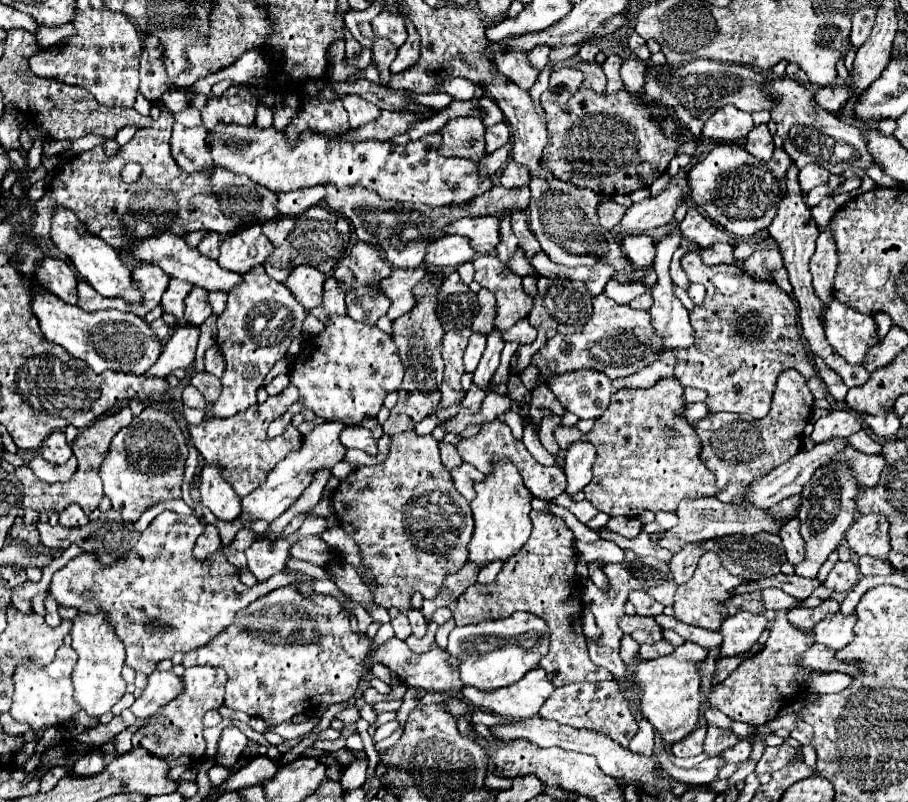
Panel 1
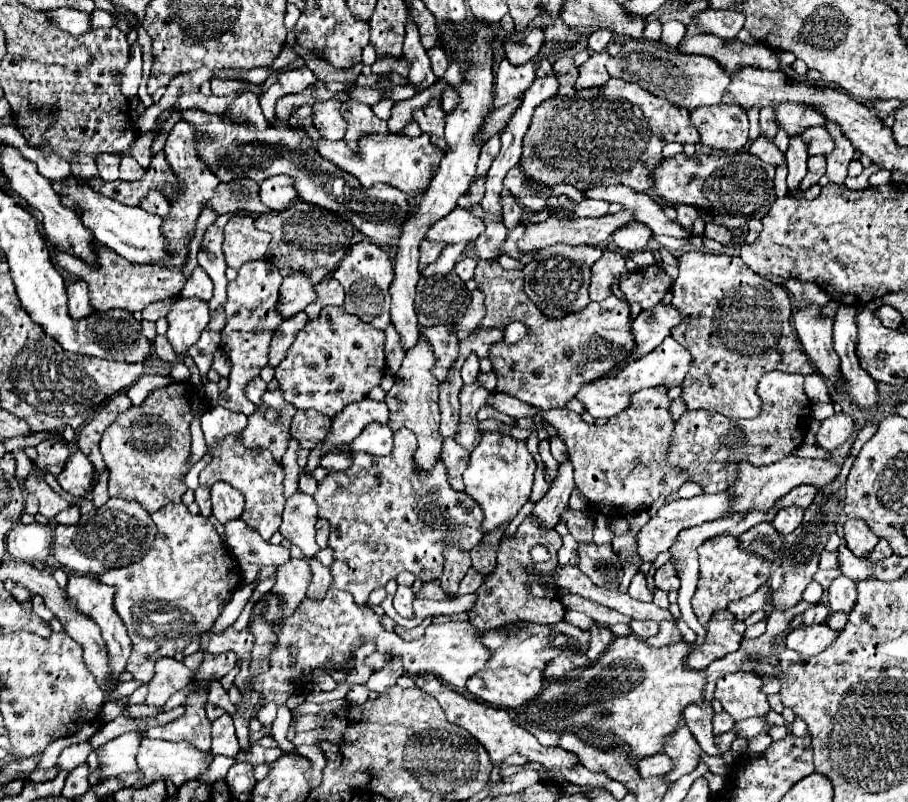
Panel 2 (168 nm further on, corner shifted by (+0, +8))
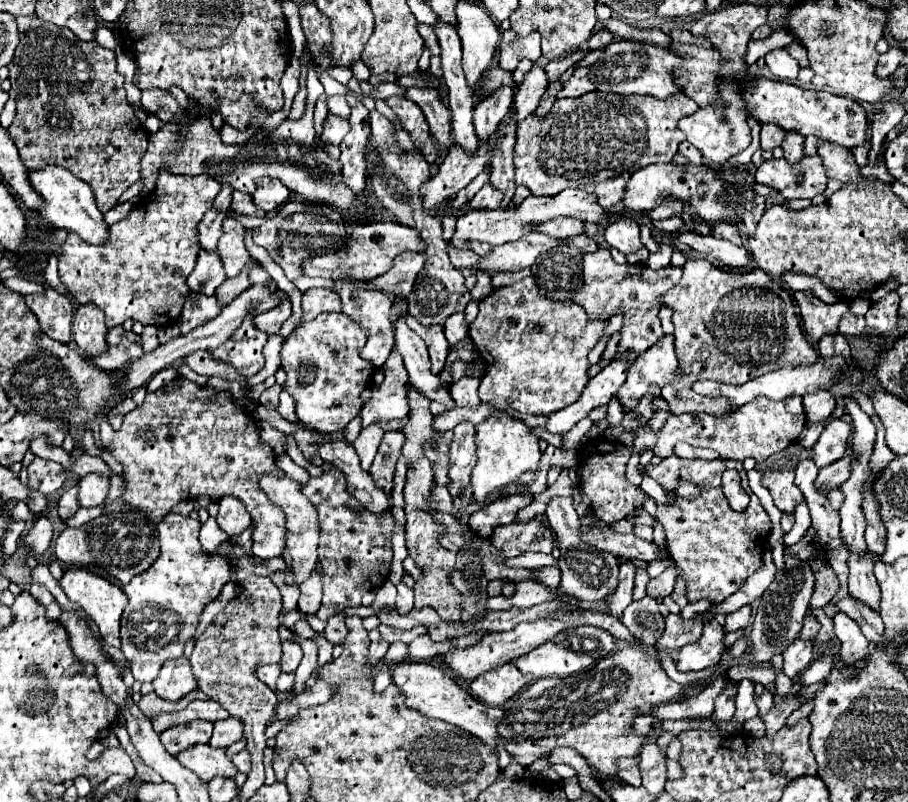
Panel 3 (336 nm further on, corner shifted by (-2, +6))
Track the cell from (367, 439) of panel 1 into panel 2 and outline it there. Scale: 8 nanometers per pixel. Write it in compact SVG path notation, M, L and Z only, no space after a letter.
M369 424L349 446L351 452L367 452L375 456L389 456L393 448L393 432L387 424Z

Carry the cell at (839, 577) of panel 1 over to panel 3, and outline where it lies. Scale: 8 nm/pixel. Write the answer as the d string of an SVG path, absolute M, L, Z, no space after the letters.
M843 612L835 614L835 634L837 640L841 642L841 650L839 650L839 658L843 664L851 666L863 658L867 658L867 638L863 636L863 632L859 630L859 626L855 626L855 622L851 622L851 618L847 618Z

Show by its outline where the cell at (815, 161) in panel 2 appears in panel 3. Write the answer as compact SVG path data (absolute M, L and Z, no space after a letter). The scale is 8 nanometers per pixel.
M804 156L798 164L791 165L785 158L763 162L755 174L759 184L771 186L785 200L815 198L825 192L827 176L819 156Z

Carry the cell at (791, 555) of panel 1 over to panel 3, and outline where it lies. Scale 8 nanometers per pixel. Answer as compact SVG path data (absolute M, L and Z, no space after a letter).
M783 464L783 466L773 466L763 472L761 484L767 486L767 490L773 496L775 506L781 512L793 512L793 508L803 500L801 490L793 484L795 478L795 468Z

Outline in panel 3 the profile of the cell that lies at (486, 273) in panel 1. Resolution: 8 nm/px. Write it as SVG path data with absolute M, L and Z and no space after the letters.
M533 276L493 290L479 302L479 316L469 326L471 340L487 364L487 372L479 386L479 400L501 411L513 409L521 414L553 414L573 404L589 380L587 354L599 342L605 326L607 322L589 322L585 310L577 304L555 302L541 296Z

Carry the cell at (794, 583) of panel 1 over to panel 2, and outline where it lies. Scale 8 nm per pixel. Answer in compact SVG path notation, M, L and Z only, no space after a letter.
M819 570L819 572L813 576L813 580L819 582L819 584L827 590L829 584L831 584L831 580L833 580L837 574L839 574L839 570Z

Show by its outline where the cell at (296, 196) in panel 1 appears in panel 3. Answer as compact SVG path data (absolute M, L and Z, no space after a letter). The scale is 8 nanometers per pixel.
M259 178L259 180L255 180L255 184L257 184L257 188L253 192L253 202L257 208L261 208L265 212L275 210L291 194L291 190L275 178Z

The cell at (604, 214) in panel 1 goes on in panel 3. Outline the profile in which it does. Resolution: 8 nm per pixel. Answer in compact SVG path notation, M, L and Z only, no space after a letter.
M559 216L559 218L551 218L543 224L531 226L533 232L543 232L547 236L553 238L569 238L575 234L583 234L583 222L579 218L571 218L571 216Z

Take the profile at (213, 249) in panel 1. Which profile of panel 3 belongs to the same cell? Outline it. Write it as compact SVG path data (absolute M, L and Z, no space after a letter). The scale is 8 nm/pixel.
M211 208L205 212L203 220L199 222L199 242L201 242L201 248L205 250L215 250L223 230L221 230L221 224L225 220L225 212L217 210L217 208Z

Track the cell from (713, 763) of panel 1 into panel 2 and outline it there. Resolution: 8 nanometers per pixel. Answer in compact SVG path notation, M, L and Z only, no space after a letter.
M653 754L653 756L645 756L643 760L637 760L637 770L641 772L641 776L649 778L655 774L669 774L675 768L673 760L667 754Z

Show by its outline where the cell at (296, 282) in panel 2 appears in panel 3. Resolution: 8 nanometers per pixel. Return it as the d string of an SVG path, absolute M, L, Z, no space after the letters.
M283 302L283 306L277 306L275 310L269 310L267 314L255 316L255 328L265 334L277 334L283 326L283 322L291 316L291 302Z

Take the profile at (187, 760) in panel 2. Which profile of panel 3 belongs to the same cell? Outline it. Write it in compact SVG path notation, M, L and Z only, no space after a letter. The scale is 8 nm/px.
M199 744L179 754L177 760L193 770L203 782L209 782L215 776L233 778L237 774L235 764L227 758L227 748L211 748L207 744Z

